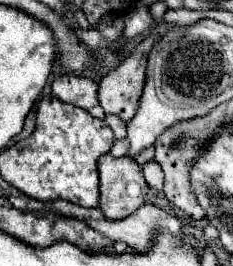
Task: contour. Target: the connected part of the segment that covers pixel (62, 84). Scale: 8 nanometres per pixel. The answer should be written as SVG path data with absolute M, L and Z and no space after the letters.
M60 75L52 83L52 95L56 95L64 103L86 109L92 117L104 119L104 111L98 103L98 83L94 83L90 77Z

